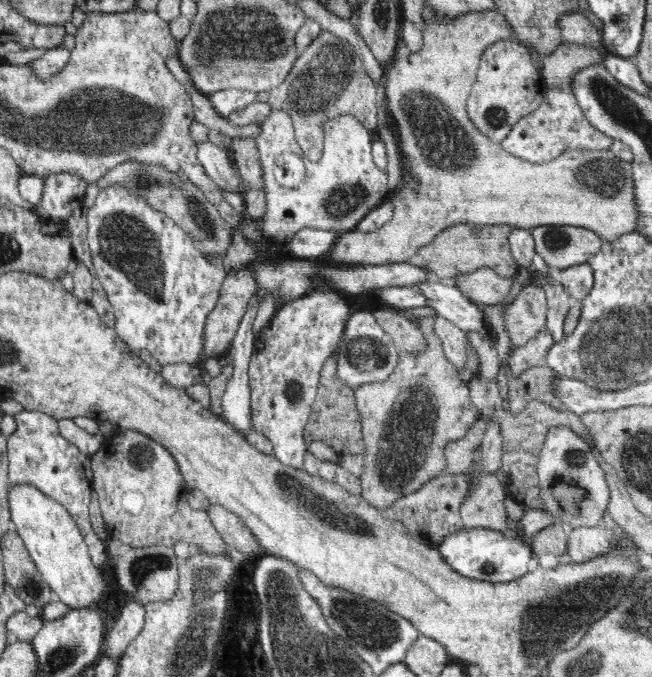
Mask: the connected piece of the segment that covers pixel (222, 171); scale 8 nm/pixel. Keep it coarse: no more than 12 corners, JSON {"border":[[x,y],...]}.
{"border":[[197,137],[197,162],[221,190],[240,195],[228,151]]}

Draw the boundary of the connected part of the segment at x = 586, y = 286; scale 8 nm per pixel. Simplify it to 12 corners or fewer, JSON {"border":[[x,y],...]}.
{"border":[[588,262],[555,273],[572,298],[581,301],[594,286]]}

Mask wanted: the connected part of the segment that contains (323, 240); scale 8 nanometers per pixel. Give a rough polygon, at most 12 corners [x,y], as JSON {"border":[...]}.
{"border":[[301,228],[288,241],[293,257],[326,254],[339,233]]}

